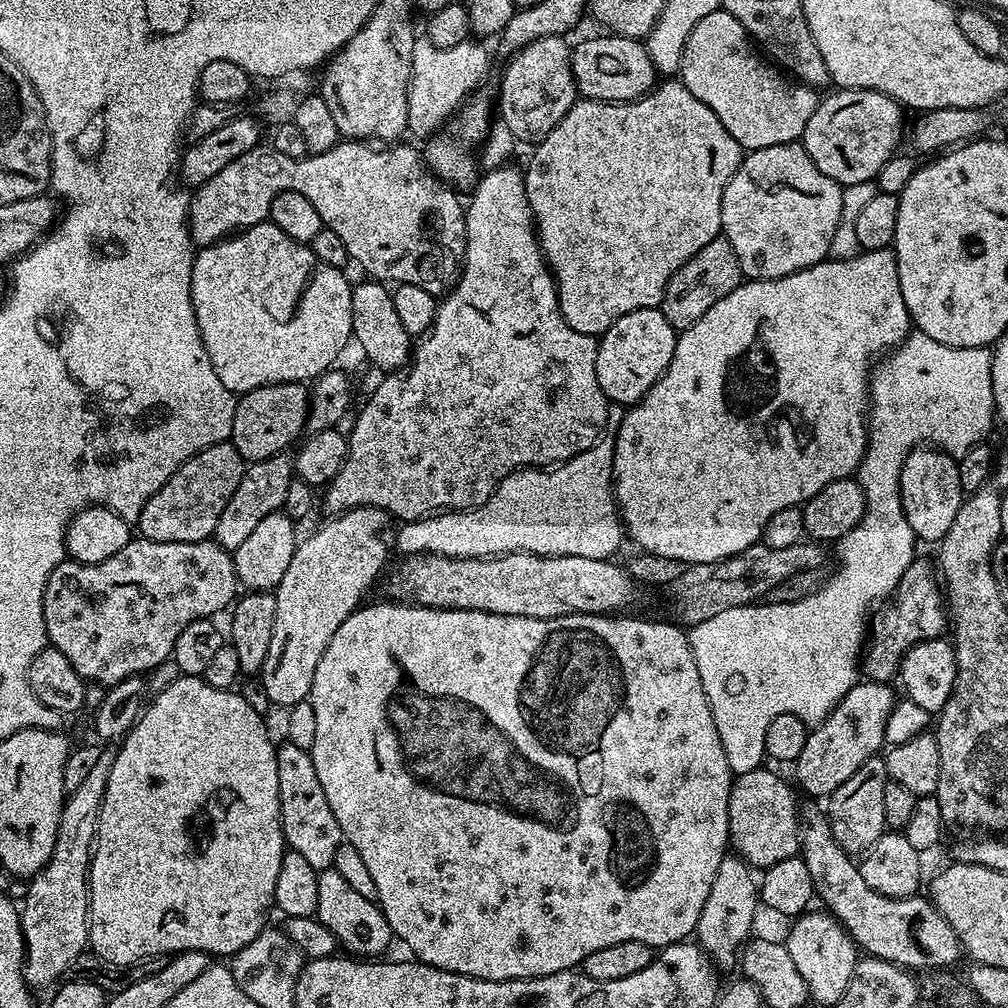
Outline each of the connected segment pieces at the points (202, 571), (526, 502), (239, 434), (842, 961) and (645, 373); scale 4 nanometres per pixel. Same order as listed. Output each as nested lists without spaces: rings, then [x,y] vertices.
[[[133,538],[114,558],[106,558],[106,562],[79,564],[68,558],[59,564],[46,582],[42,614],[49,645],[70,658],[70,666],[85,682],[111,686],[131,676],[151,673],[165,663],[176,651],[178,634],[182,634],[190,622],[215,617],[215,612],[227,609],[237,599],[236,588],[232,552],[215,539],[187,544]]]
[[[601,438],[590,450],[582,450],[563,464],[547,468],[521,468],[504,479],[492,491],[492,497],[478,508],[445,510],[422,520],[409,520],[399,525],[394,536],[394,548],[404,556],[417,552],[433,552],[439,556],[474,558],[503,556],[509,552],[529,552],[535,556],[577,556],[607,560],[615,557],[626,533],[618,515],[612,470],[613,441]]]
[[[271,384],[243,393],[236,401],[230,443],[245,462],[281,455],[301,439],[300,431],[305,431],[308,419],[309,399],[310,392],[304,384]]]
[[[809,910],[795,917],[783,943],[786,950],[790,950],[790,958],[794,958],[798,974],[802,974],[806,982],[811,1003],[835,1006],[842,994],[846,994],[846,986],[850,986],[856,973],[858,945],[831,912],[819,911]]]
[[[659,308],[622,314],[622,318],[615,320],[599,337],[596,345],[596,373],[604,397],[613,405],[637,404],[670,366],[677,335],[678,329],[666,322],[666,314],[662,314]]]

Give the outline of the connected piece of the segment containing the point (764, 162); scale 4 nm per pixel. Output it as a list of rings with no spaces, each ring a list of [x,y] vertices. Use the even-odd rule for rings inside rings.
[[[800,142],[748,152],[722,194],[722,234],[734,246],[738,266],[748,280],[777,280],[829,259],[834,230],[838,230],[843,219],[844,188],[814,166]]]

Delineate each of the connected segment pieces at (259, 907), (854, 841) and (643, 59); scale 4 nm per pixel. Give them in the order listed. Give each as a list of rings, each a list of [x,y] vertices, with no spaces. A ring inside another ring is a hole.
[[[179,675],[174,682],[170,682],[170,686],[166,686],[160,692],[155,693],[151,697],[153,700],[147,702],[146,707],[141,711],[137,721],[128,729],[126,735],[119,741],[116,749],[116,757],[110,766],[110,774],[106,778],[106,794],[102,798],[102,806],[100,807],[100,817],[98,818],[98,826],[96,827],[96,843],[92,849],[92,863],[88,865],[88,943],[90,950],[105,964],[114,968],[128,968],[136,964],[140,960],[149,960],[151,956],[171,957],[178,952],[186,950],[198,950],[199,952],[208,953],[209,957],[225,956],[231,958],[235,956],[238,950],[242,950],[242,946],[246,946],[250,942],[254,942],[254,938],[258,938],[258,934],[269,923],[268,911],[274,908],[274,882],[278,882],[278,870],[282,866],[282,858],[286,851],[284,843],[284,832],[280,829],[280,799],[278,798],[278,762],[276,761],[277,745],[272,744],[272,736],[268,733],[268,728],[264,725],[265,717],[258,710],[254,710],[254,706],[250,706],[250,702],[246,702],[246,698],[242,698],[239,691],[229,690],[227,688],[215,688],[210,686],[204,679],[199,676]]]
[[[879,755],[872,756],[834,794],[827,797],[826,815],[828,824],[832,827],[834,838],[844,851],[849,854],[863,854],[867,852],[868,847],[886,831],[884,823],[883,803],[886,798],[886,786],[888,785],[888,771],[886,762]]]
[[[603,35],[592,36],[572,49],[577,93],[586,100],[608,100],[611,104],[627,104],[648,95],[658,83],[658,73],[650,60],[647,43],[629,36]]]

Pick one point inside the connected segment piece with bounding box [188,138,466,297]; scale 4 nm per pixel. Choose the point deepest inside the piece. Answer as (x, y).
(404, 225)

